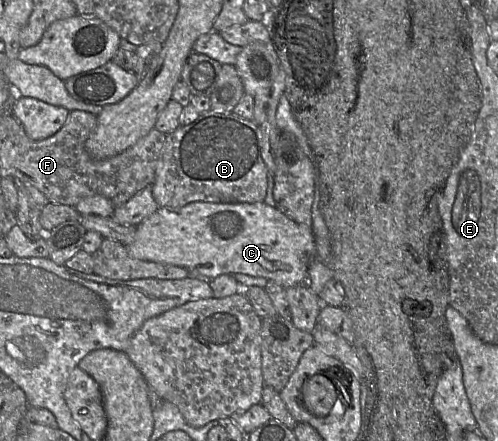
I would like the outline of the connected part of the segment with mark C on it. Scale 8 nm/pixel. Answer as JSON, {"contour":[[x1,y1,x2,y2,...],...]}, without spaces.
{"contour":[[192,202,181,208,159,207,136,227,133,243,125,246,131,257,183,267,189,272,198,272,211,280,219,275,240,273,265,278,286,289,307,282,309,265,316,258,312,227,294,222,277,207,264,202]]}

